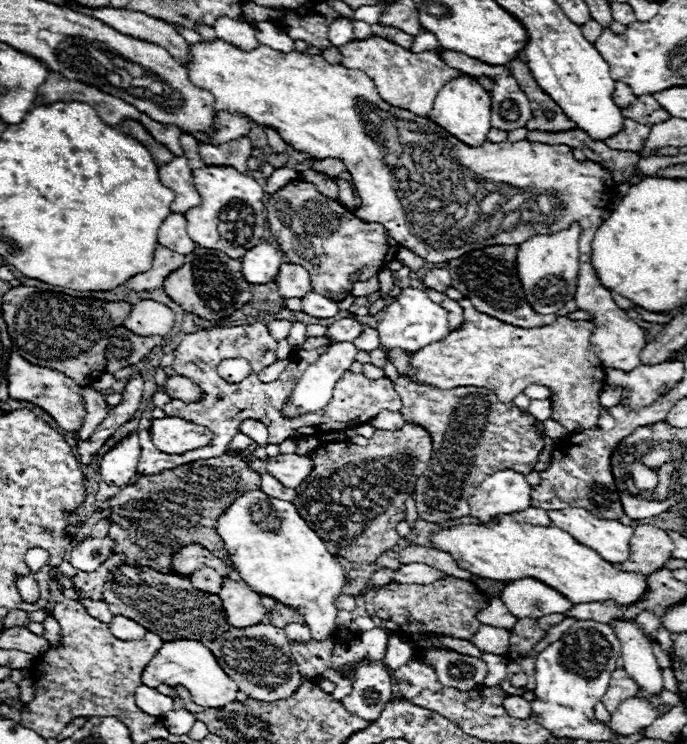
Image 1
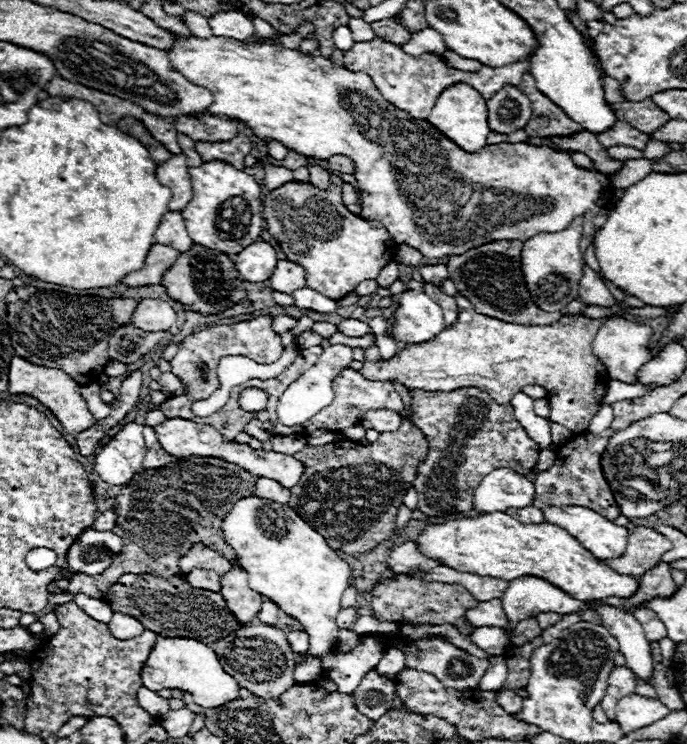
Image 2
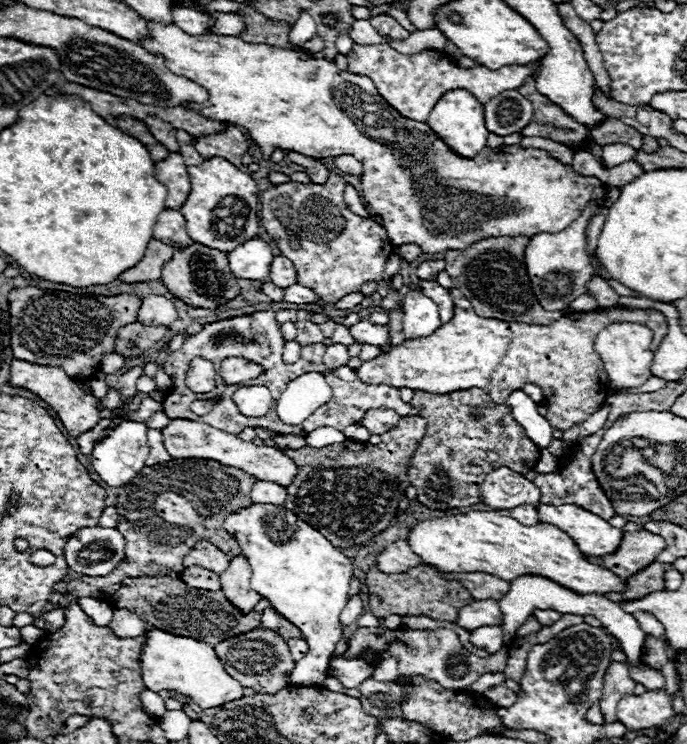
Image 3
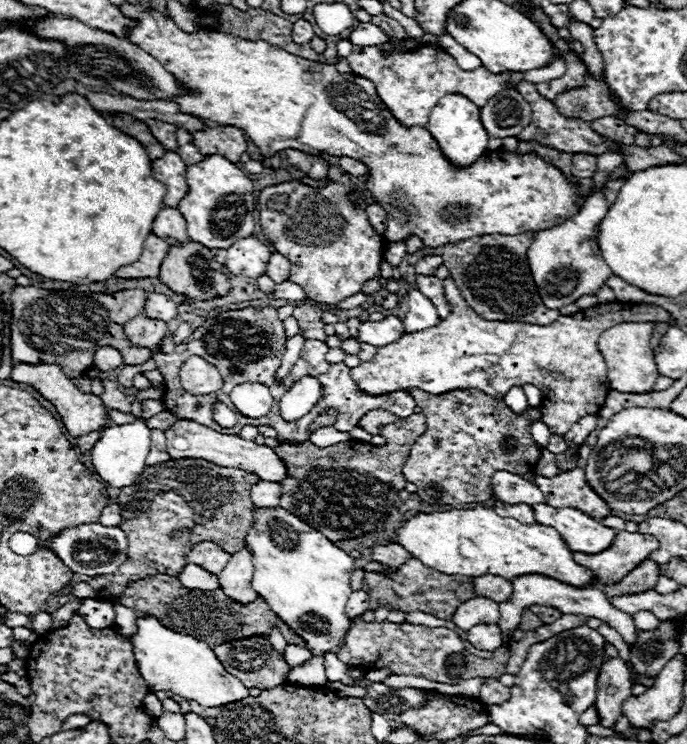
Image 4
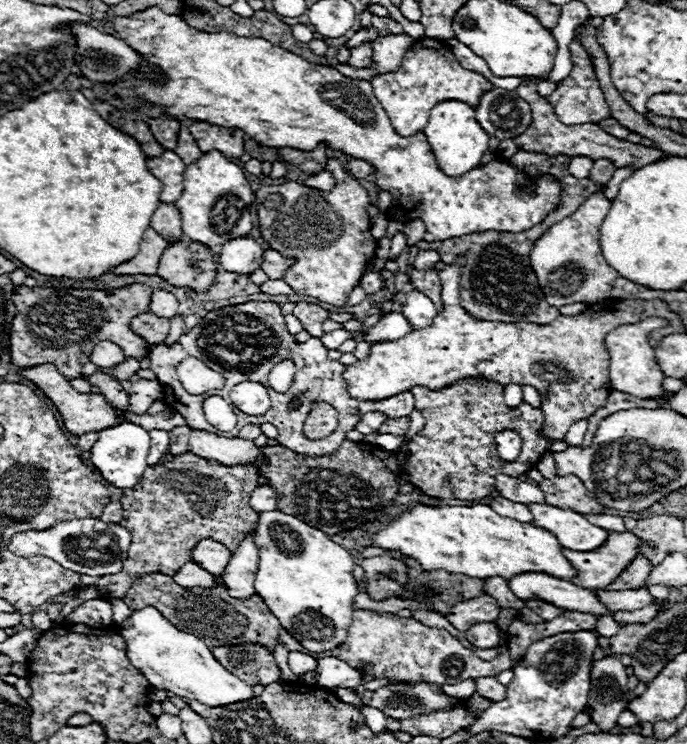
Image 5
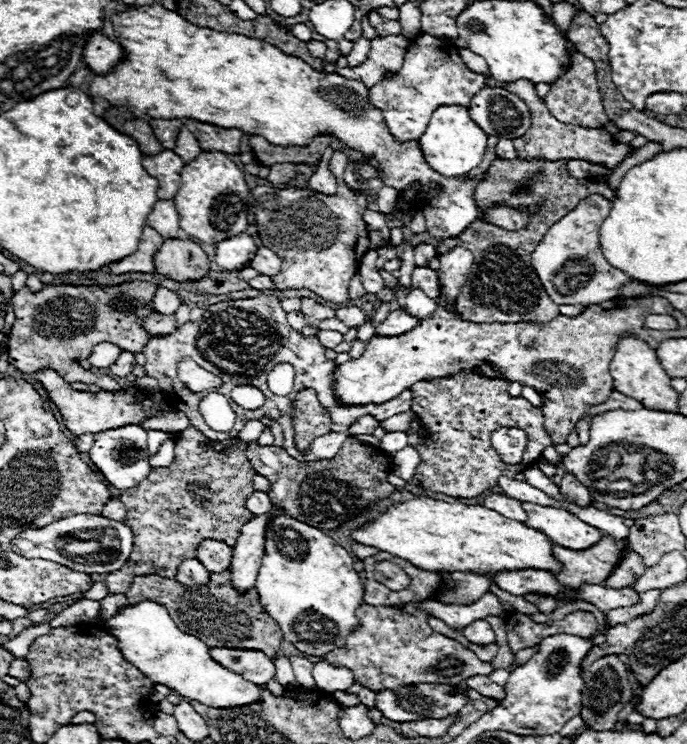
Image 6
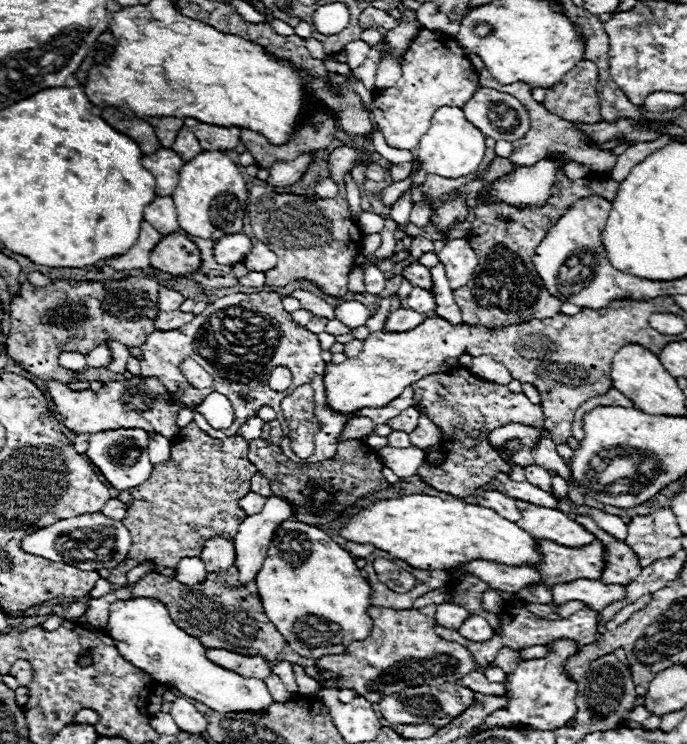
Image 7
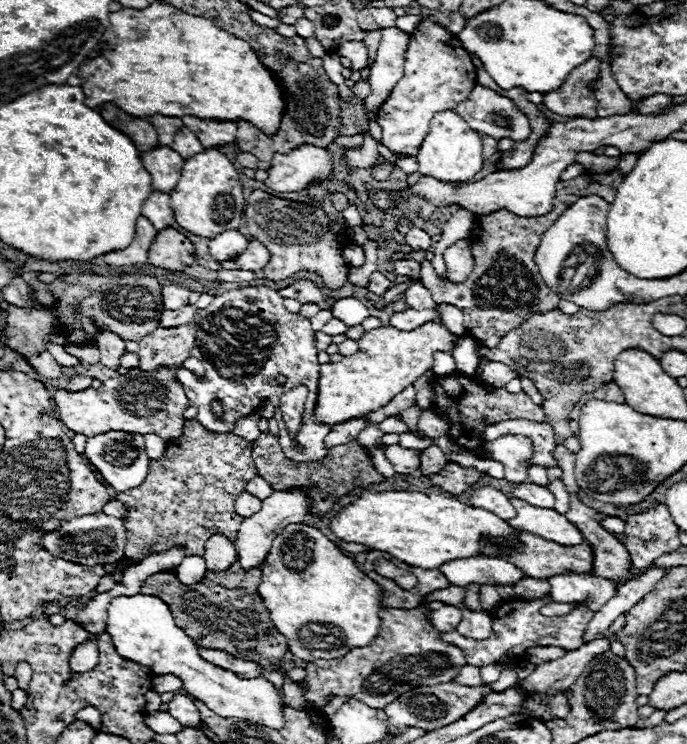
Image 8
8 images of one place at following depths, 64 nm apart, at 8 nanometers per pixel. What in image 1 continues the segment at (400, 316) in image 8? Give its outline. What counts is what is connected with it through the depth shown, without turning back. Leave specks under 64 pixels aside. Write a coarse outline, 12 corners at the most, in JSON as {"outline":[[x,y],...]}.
{"outline":[[352,316],[330,324],[326,334],[336,342],[350,342],[364,328]]}

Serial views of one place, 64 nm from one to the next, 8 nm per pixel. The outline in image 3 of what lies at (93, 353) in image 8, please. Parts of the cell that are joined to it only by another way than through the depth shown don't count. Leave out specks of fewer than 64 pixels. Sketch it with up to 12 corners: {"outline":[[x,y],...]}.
{"outline":[[106,354],[100,372],[116,374],[124,366],[118,354]]}

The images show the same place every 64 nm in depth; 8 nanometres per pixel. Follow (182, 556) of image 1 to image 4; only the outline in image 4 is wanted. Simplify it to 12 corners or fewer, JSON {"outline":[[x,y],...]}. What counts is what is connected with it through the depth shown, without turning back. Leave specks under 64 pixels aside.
{"outline":[[208,540],[198,542],[186,562],[198,562],[212,574],[226,568],[230,554]]}

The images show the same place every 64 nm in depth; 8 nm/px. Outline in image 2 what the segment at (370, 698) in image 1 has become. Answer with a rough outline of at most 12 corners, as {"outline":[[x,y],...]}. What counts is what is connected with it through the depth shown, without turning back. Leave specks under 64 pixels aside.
{"outline":[[370,670],[352,698],[360,714],[378,720],[394,706],[392,680]]}

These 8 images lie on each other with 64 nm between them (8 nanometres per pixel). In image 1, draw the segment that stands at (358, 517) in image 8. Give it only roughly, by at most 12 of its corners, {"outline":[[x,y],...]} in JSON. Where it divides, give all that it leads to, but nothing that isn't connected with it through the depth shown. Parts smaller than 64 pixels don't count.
{"outline":[[502,516],[432,536],[458,566],[534,578],[574,604],[632,606],[622,572],[556,526]]}

